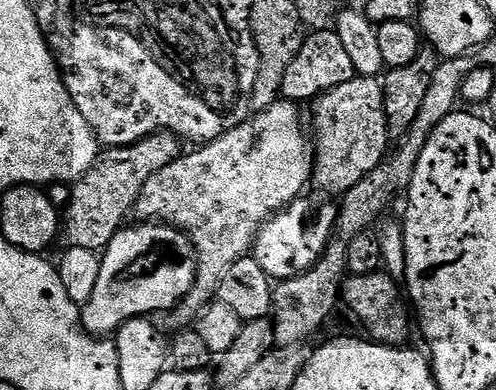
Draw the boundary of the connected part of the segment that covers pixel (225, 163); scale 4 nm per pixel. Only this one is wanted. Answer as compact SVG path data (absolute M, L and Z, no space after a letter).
M280 99L260 113L251 113L246 121L223 133L215 141L200 144L196 153L184 152L169 167L161 167L141 187L133 208L134 216L143 223L172 225L187 235L195 259L194 281L183 300L175 306L173 316L179 323L191 323L216 296L221 271L237 259L252 252L259 228L274 214L284 210L292 201L300 200L303 188L313 177L313 145L305 128L305 117L299 114L296 102Z

